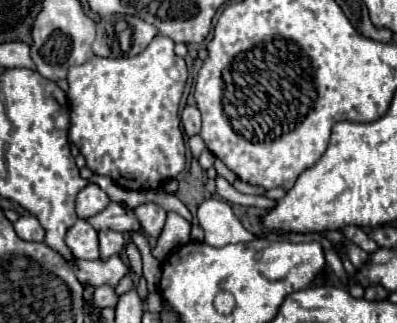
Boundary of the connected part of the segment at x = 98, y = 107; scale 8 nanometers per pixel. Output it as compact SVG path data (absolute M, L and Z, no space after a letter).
M157 34L151 44L133 58L101 58L93 56L81 66L67 72L69 98L69 142L75 144L87 160L87 168L95 174L109 176L125 190L157 190L165 180L173 180L185 168L185 140L181 134L179 102L187 82L185 60L173 52L173 40Z

